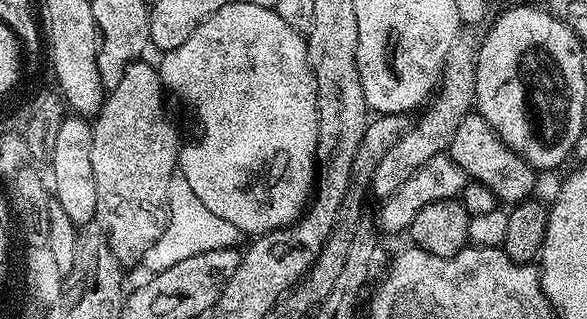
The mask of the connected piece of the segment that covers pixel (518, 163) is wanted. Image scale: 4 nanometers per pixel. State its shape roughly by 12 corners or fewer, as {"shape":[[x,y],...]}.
{"shape":[[470,112],[447,154],[497,202],[535,194],[537,170]]}

